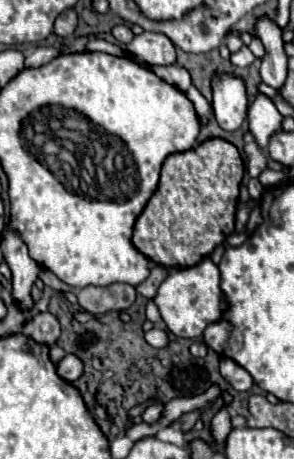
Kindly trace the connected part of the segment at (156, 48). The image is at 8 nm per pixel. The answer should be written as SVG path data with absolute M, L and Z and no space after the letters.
M142 32L128 46L138 58L148 62L150 66L170 66L176 64L176 48L170 38L156 32Z

